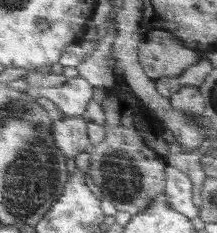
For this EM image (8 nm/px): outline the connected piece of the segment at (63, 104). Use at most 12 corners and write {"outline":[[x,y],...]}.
{"outline":[[70,73],[62,86],[41,88],[33,83],[23,92],[48,98],[65,115],[81,117],[93,88]]}

